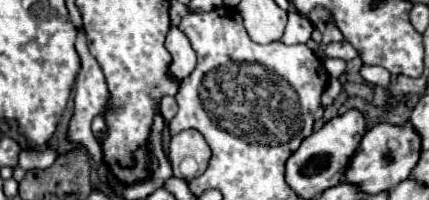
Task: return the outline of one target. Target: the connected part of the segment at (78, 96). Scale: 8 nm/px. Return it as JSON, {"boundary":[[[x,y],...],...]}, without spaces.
{"boundary":[[[82,29],[77,34],[75,50],[77,50],[79,58],[81,58],[81,70],[79,70],[79,76],[77,76],[77,82],[75,82],[75,116],[69,122],[69,138],[76,145],[84,147],[95,162],[102,162],[102,148],[99,143],[96,143],[96,138],[93,135],[88,135],[88,130],[89,126],[91,126],[91,120],[95,116],[105,116],[105,112],[109,110],[109,90],[107,90],[105,76],[103,76],[97,60],[89,54],[85,32]]]}

